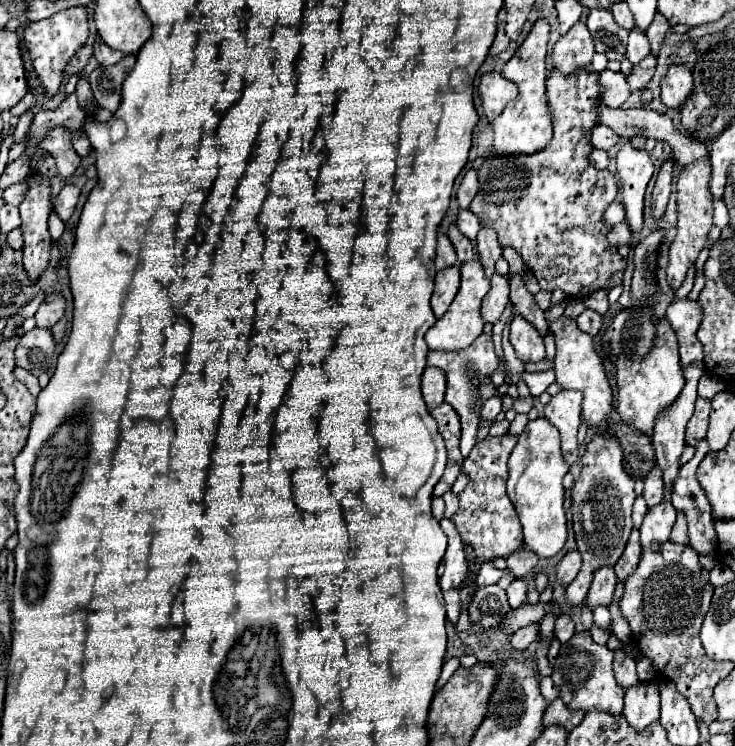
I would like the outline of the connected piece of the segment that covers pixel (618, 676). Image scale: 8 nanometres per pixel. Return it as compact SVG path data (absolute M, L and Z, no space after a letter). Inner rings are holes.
M621 650L615 652L615 680L621 688L631 688L631 686L639 686L639 676L635 672L635 660L627 654L623 654Z

